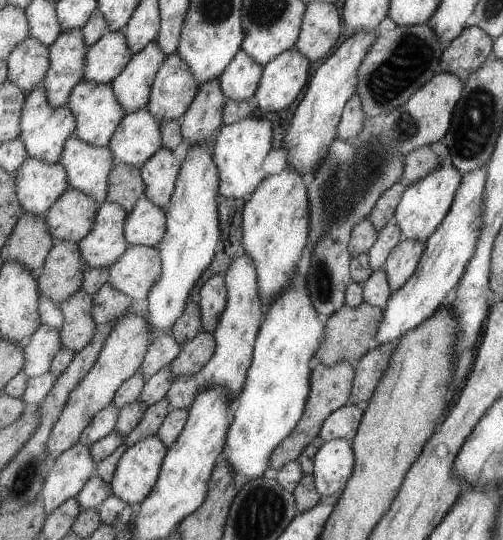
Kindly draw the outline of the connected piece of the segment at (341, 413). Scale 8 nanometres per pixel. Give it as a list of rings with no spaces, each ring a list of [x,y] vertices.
[[[362,405],[343,406],[328,417],[322,425],[320,436],[325,442],[338,439],[348,439],[352,442],[357,435],[364,410]]]

